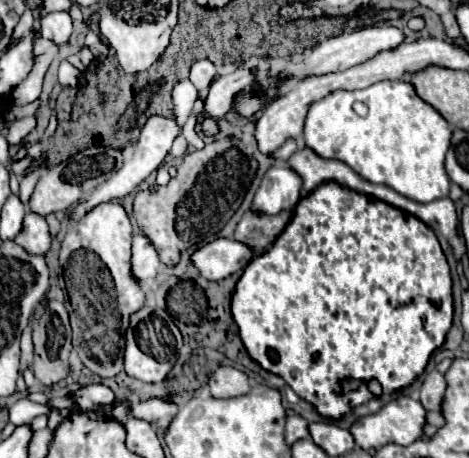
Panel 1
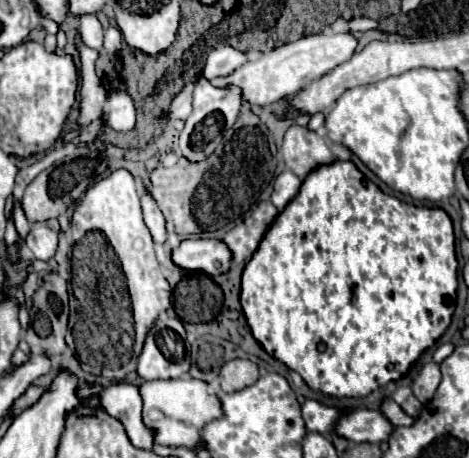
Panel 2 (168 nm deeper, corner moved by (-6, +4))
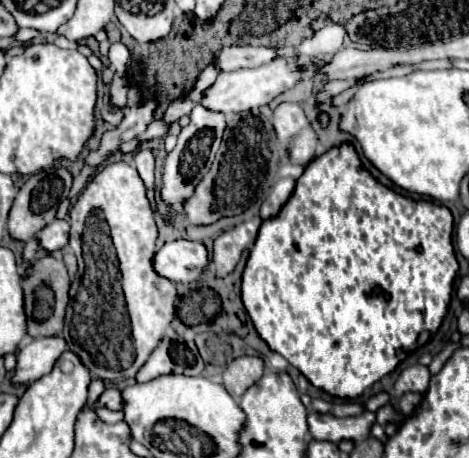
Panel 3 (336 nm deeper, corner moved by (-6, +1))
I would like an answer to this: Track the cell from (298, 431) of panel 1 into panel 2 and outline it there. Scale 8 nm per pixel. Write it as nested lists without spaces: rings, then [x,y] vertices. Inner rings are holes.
[[[305,400],[305,404],[303,404],[303,420],[305,420],[307,430],[311,430],[311,432],[331,434],[339,416],[341,416],[339,408],[325,406],[317,400]]]

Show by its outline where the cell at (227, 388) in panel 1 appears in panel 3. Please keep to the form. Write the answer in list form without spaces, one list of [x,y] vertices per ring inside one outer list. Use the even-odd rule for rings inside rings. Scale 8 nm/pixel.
[[[237,357],[223,373],[227,393],[237,401],[263,375],[263,361],[259,357]]]

